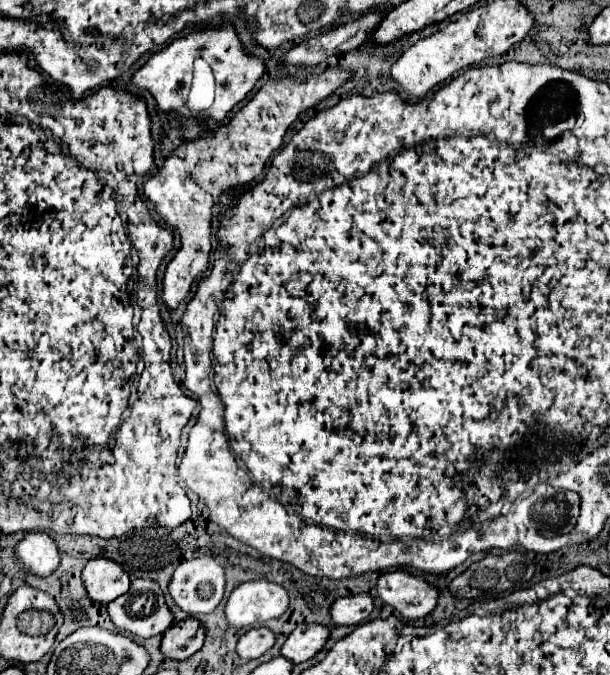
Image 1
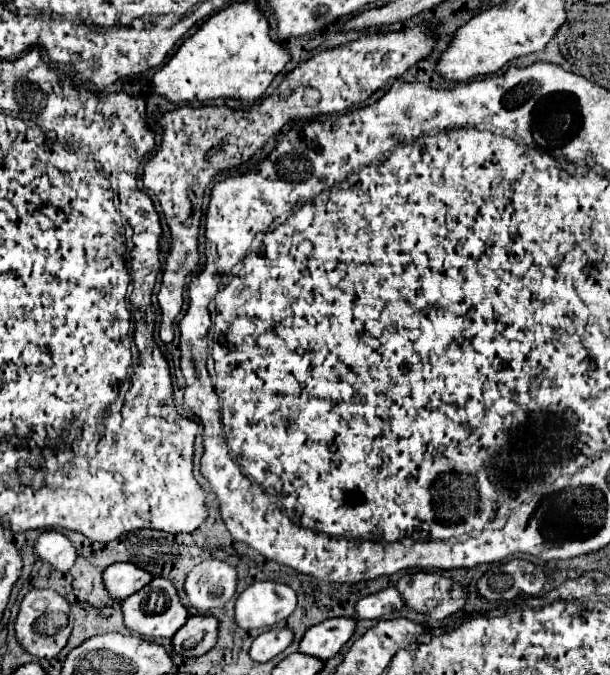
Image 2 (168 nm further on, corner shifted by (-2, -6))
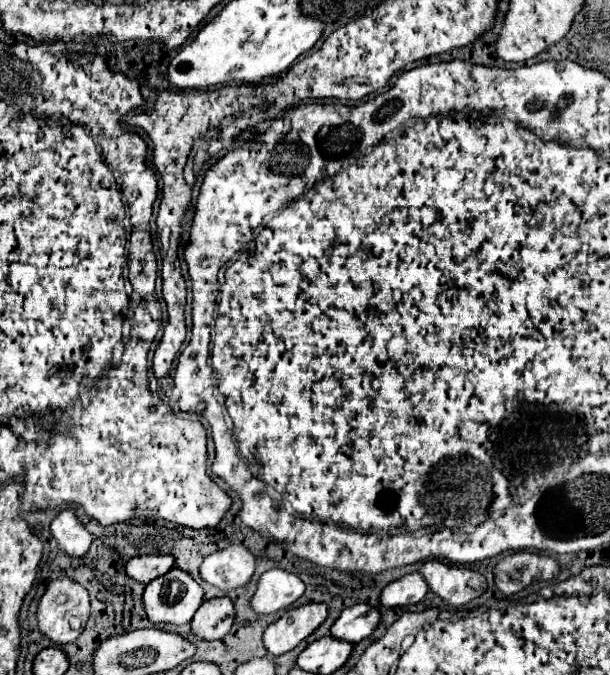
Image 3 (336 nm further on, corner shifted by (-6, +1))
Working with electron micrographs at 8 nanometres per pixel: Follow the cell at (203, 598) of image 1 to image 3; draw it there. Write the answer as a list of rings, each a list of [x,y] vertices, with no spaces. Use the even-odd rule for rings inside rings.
[[[230,545],[222,551],[216,551],[200,565],[200,577],[222,591],[244,587],[252,573],[254,555],[242,545]]]

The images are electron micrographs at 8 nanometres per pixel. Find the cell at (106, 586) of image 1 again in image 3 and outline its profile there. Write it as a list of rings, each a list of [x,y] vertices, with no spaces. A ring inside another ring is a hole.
[[[144,555],[144,557],[132,557],[124,571],[130,579],[136,579],[140,583],[150,583],[152,579],[164,575],[174,565],[174,557],[170,555]]]

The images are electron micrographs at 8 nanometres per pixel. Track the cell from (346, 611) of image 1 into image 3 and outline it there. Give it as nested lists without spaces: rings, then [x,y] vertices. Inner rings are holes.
[[[410,573],[410,575],[404,575],[402,579],[388,583],[388,587],[384,587],[384,591],[380,593],[380,605],[390,609],[412,605],[412,603],[418,603],[426,595],[426,591],[428,591],[428,585],[422,579],[422,575]]]

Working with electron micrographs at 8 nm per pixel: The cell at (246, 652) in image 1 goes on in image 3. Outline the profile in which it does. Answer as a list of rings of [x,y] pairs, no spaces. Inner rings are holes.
[[[308,603],[286,611],[278,621],[266,627],[264,647],[270,655],[282,655],[292,651],[302,639],[306,639],[328,615],[324,603]]]

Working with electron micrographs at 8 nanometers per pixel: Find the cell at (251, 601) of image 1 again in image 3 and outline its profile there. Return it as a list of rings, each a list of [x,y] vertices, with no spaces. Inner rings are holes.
[[[270,569],[258,581],[258,589],[252,597],[252,609],[260,615],[276,613],[280,609],[288,609],[302,593],[304,583],[300,577],[284,569]]]

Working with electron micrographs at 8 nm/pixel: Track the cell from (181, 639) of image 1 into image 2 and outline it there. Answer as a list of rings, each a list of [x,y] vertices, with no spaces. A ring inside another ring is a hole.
[[[196,614],[172,638],[172,650],[182,656],[202,656],[218,640],[218,620],[212,614]]]

